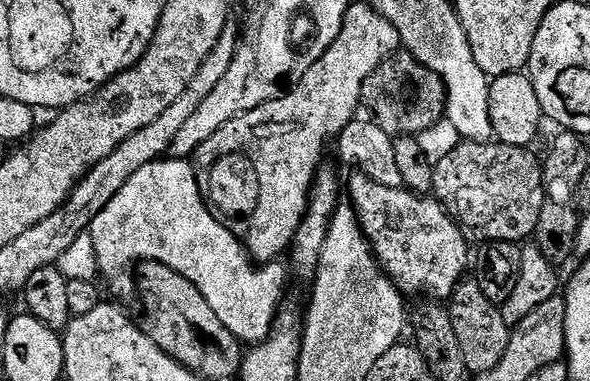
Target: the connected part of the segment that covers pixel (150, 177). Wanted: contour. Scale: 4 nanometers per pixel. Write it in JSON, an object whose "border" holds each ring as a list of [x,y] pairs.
{"border":[[[159,159],[148,163],[140,170],[136,171],[130,179],[124,184],[120,191],[116,192],[116,197],[112,199],[104,211],[100,211],[100,215],[96,215],[96,219],[90,224],[88,230],[92,239],[92,247],[96,247],[96,263],[101,280],[106,280],[106,285],[118,297],[133,298],[136,293],[136,277],[132,270],[143,261],[155,261],[167,265],[180,275],[184,275],[184,279],[188,279],[188,283],[192,283],[200,291],[200,295],[204,295],[204,299],[208,299],[208,307],[212,307],[212,311],[216,311],[220,323],[224,323],[224,327],[228,327],[228,331],[232,331],[232,335],[237,337],[243,343],[257,343],[263,341],[270,334],[270,328],[274,326],[274,319],[278,316],[283,308],[282,296],[286,293],[286,269],[281,264],[281,260],[275,259],[269,263],[255,263],[250,254],[247,253],[241,241],[236,239],[236,235],[232,235],[232,231],[228,231],[228,227],[224,227],[212,215],[212,211],[208,211],[206,201],[202,197],[200,191],[200,183],[198,182],[199,170],[195,168],[189,160],[186,159]]]}

